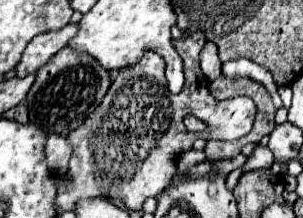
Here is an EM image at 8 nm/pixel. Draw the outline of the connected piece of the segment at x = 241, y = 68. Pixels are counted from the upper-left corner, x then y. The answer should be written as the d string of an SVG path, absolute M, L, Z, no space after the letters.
M239 58L239 60L225 62L225 64L223 64L223 74L225 74L225 76L239 76L239 78L241 78L241 76L249 76L249 78L253 78L253 80L259 80L259 82L269 90L269 94L271 94L271 98L273 98L273 104L275 104L277 108L283 106L283 104L281 104L281 98L279 98L279 94L277 94L277 84L275 84L271 72L267 72L263 66L255 64L253 60Z

